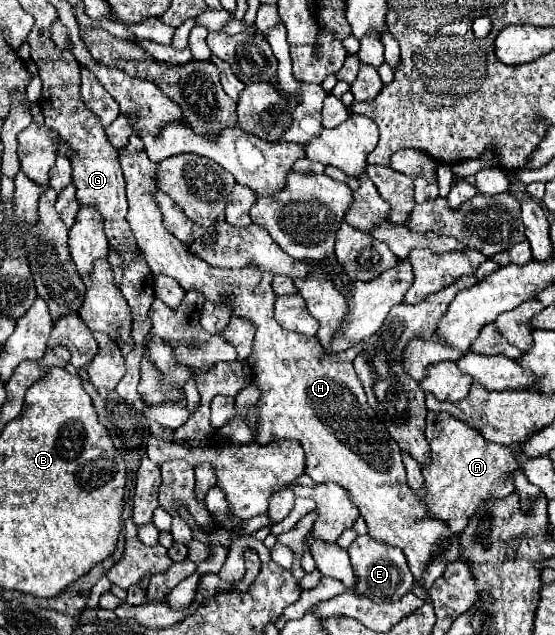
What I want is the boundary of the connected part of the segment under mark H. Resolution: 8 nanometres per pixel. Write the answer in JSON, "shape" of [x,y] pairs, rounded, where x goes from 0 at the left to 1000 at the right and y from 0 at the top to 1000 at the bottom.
{"shape":[[[238,211],[231,227],[216,236],[216,258],[227,280],[227,346],[274,428],[281,435],[310,435],[332,457],[353,454],[386,476],[418,466],[418,498],[436,498],[461,513],[454,554],[461,561],[461,580],[454,592],[472,614],[461,636],[468,649],[461,696],[486,699],[515,690],[537,693],[551,709],[551,746],[569,762],[605,759],[623,769],[634,791],[649,800],[667,844],[688,857],[724,863],[739,901],[750,913],[760,913],[760,894],[775,888],[782,863],[789,863],[804,844],[818,841],[804,831],[804,825],[796,825],[796,819],[786,819],[768,806],[768,797],[742,781],[739,769],[728,772],[732,743],[721,706],[710,699],[695,674],[688,674],[681,658],[674,668],[674,649],[659,633],[652,602],[634,576],[634,567],[656,554],[656,539],[627,548],[623,554],[580,561],[573,539],[562,539],[559,529],[515,523],[494,501],[497,463],[490,457],[486,428],[468,428],[461,419],[425,425],[384,420],[357,403],[342,403],[342,397],[335,397],[335,384],[295,359],[292,334],[277,315],[277,302],[285,299],[277,290],[285,258],[270,255],[263,233],[245,211]]]}

